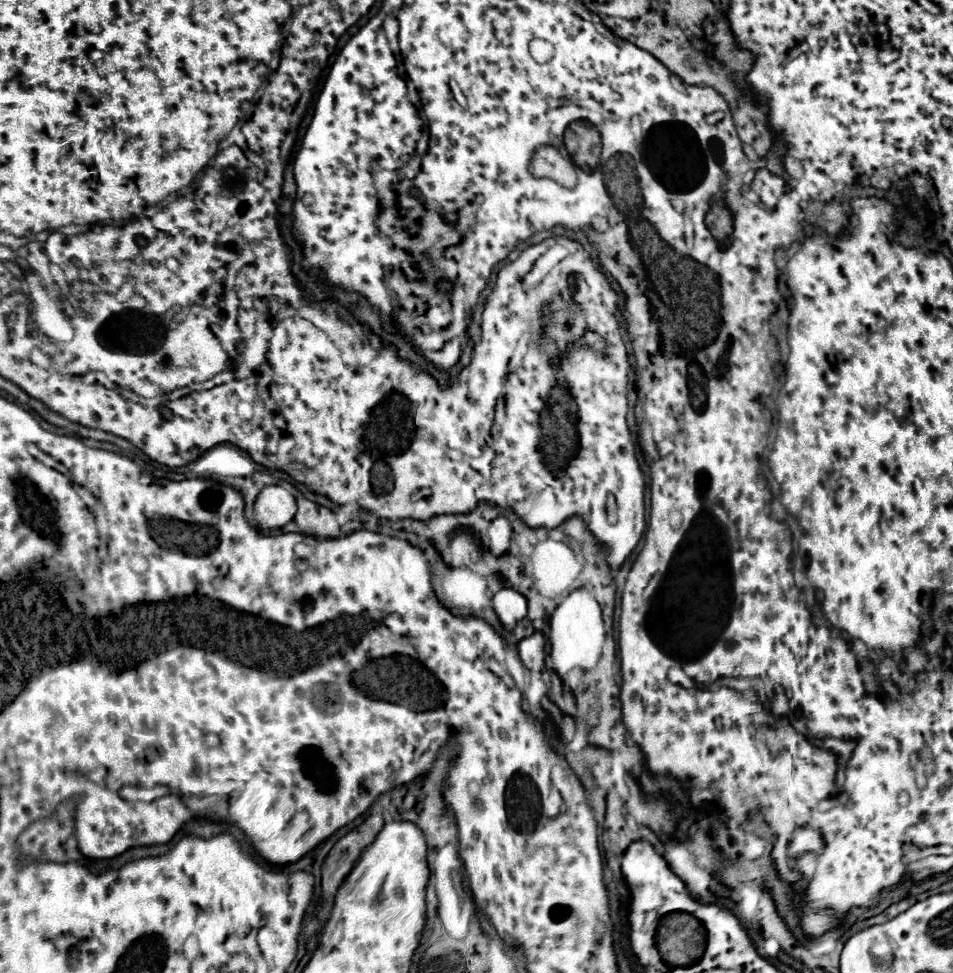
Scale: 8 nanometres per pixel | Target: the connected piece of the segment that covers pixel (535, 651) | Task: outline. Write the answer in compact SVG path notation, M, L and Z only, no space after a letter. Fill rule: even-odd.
M535 632L533 638L523 638L517 642L517 652L519 652L519 658L521 662L529 668L529 670L535 670L535 672L541 672L543 666L545 666L545 654L543 654L543 634L541 632Z

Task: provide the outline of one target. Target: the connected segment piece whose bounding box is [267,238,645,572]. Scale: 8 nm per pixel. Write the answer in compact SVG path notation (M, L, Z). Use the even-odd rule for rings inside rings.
M549 238L541 244L529 246L527 250L521 252L521 256L507 264L499 276L497 276L497 284L491 292L491 296L485 302L485 310L483 310L483 336L481 342L475 346L473 350L473 360L467 368L461 370L457 386L451 384L447 390L441 390L437 380L425 372L421 372L417 366L399 360L397 350L395 348L379 348L377 356L371 360L369 366L363 368L351 368L345 366L342 360L342 353L339 348L333 343L329 336L319 329L315 332L315 326L301 318L301 316L291 316L285 320L277 320L273 322L273 338L267 350L267 366L273 372L273 380L269 384L269 394L277 406L277 412L283 416L287 432L295 438L295 448L293 448L293 460L309 470L313 470L311 474L305 476L303 472L291 470L289 474L297 480L307 484L313 492L327 496L329 500L333 500L339 506L357 506L363 508L367 512L371 512L377 518L389 518L389 520L405 520L405 518L413 518L413 520L429 520L433 516L439 514L469 514L471 510L477 508L479 502L489 502L489 504L497 504L505 510L511 510L515 516L521 518L521 522L529 528L557 528L559 524L563 524L567 518L571 516L581 516L587 524L587 530L593 534L595 542L605 548L605 562L609 564L609 568L613 572L617 572L621 568L621 564L625 562L625 558L633 552L633 548L637 546L637 542L641 540L643 532L645 532L645 502L643 502L643 492L645 492L645 482L643 482L643 472L639 468L639 462L635 458L635 446L631 442L631 432L627 428L625 416L627 416L627 394L625 394L625 386L627 386L627 372L629 372L629 364L627 364L627 350L625 344L621 340L619 328L617 328L617 318L615 318L615 310L617 310L617 292L611 288L611 284L607 282L607 278L603 276L603 272L597 270L597 266L591 262L589 254L583 250L583 246L575 240L567 240L563 238L563 248L567 252L567 256L563 260L557 262L557 266L553 266L549 270L549 274L539 282L539 284L529 284L525 282L527 276L531 274L535 262L555 244L555 238ZM543 306L551 312L545 314ZM591 330L595 334L599 334L605 340L605 350L603 352L595 352L591 348L572 348L569 356L562 360L561 368L555 368L551 364L553 358L559 358L564 351L567 350L569 344L572 344L583 338L585 332ZM519 352L523 352L523 358L519 364L511 366L511 358L519 356ZM575 404L579 404L579 436L577 436L577 408Z

